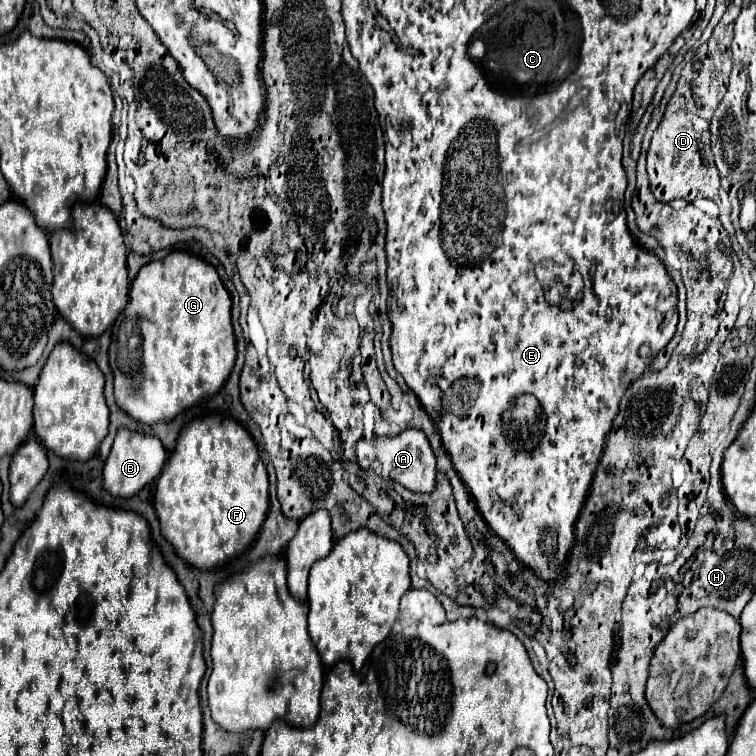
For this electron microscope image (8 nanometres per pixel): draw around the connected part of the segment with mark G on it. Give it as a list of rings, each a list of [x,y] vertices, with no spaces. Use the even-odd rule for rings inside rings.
[[[173,251],[161,261],[145,265],[131,283],[129,303],[111,329],[109,365],[115,375],[115,401],[143,425],[171,421],[203,397],[215,395],[235,363],[235,335],[231,327],[231,297],[217,269],[193,253]]]

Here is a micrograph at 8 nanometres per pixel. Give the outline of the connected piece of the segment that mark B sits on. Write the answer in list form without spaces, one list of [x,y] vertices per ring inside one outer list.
[[[119,429],[117,435],[115,435],[111,453],[105,461],[103,485],[113,497],[133,497],[147,483],[151,483],[159,477],[165,461],[167,461],[167,451],[157,437],[135,433],[135,431],[129,431],[129,429]]]

